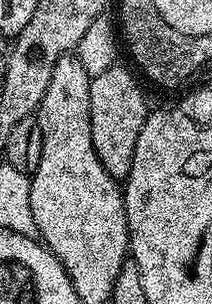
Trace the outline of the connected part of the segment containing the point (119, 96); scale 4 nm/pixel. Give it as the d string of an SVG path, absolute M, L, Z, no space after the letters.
M123 66L102 70L90 82L90 134L92 145L102 166L117 182L128 179L134 162L134 146L138 146L138 134L146 122L150 105L144 101L140 84Z

